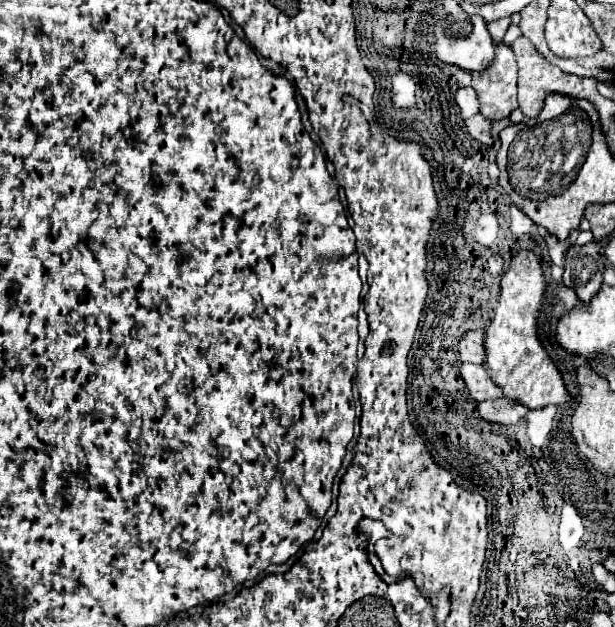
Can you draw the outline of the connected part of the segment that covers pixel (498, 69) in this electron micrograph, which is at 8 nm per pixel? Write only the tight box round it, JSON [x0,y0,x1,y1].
[471,43,517,119]

